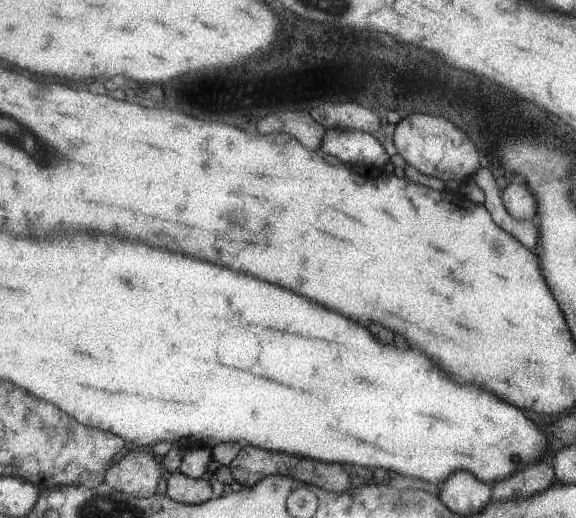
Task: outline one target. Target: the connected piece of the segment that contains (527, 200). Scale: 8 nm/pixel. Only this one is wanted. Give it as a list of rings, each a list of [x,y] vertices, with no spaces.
[[[510,183],[500,195],[505,210],[516,220],[532,220],[536,211],[536,198],[521,183]]]

